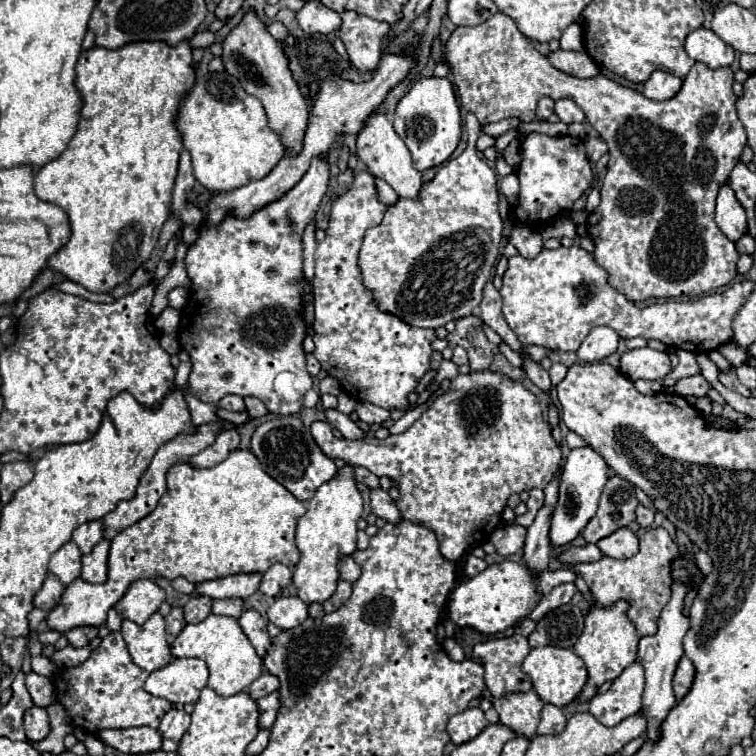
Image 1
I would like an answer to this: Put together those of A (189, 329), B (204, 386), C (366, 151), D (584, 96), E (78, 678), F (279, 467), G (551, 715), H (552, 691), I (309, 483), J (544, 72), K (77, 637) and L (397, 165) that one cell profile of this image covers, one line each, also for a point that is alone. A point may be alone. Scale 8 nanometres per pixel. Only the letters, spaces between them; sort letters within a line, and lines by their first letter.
A B
C L
D J
E
F I
G
H
K

